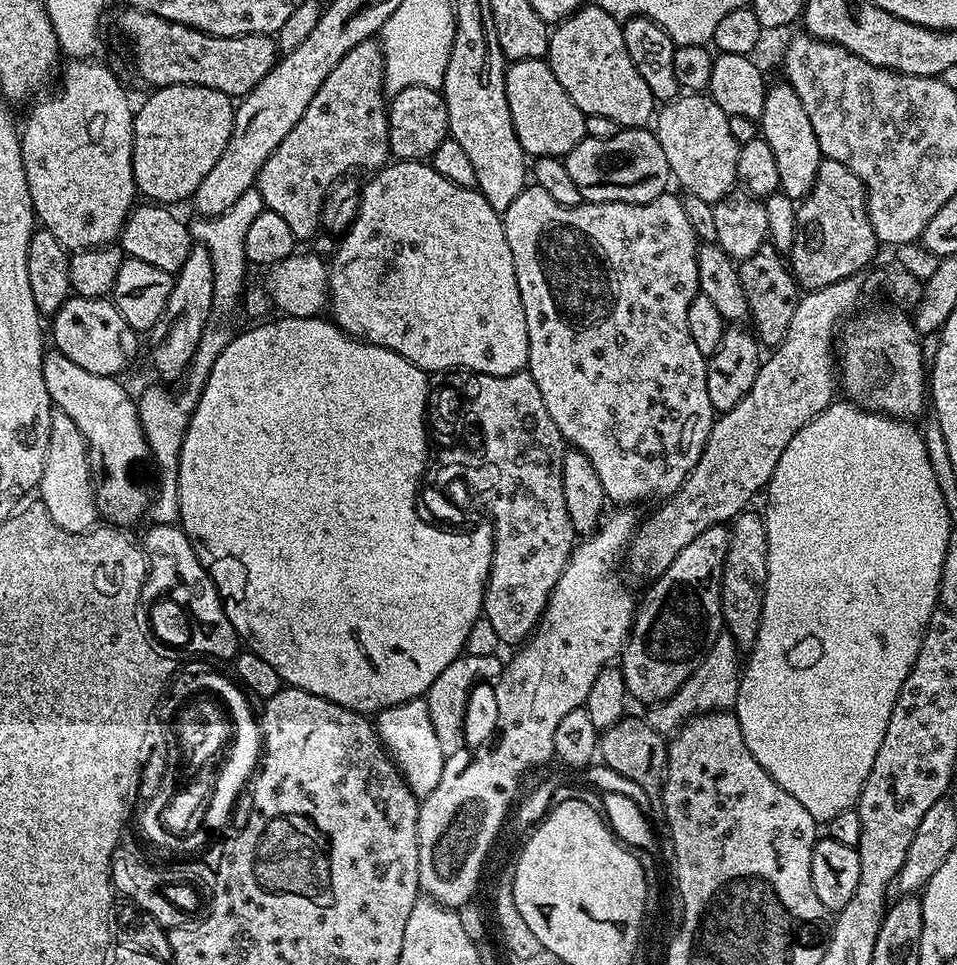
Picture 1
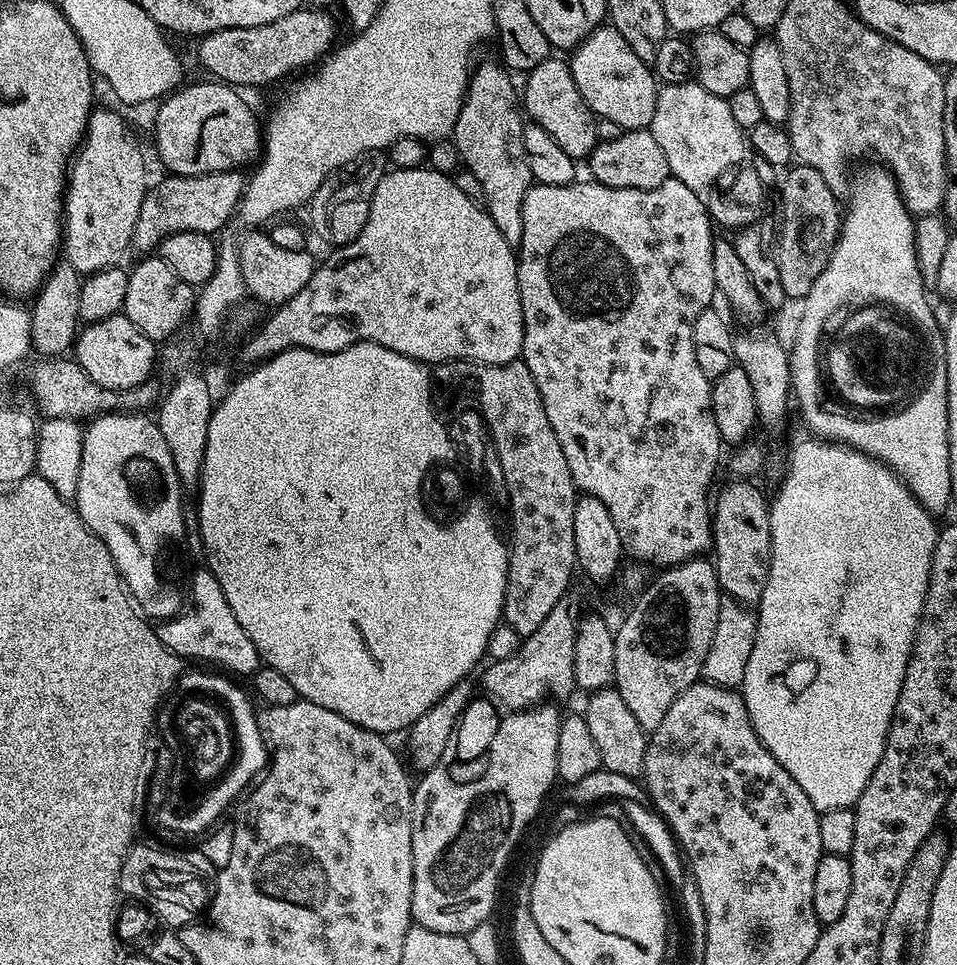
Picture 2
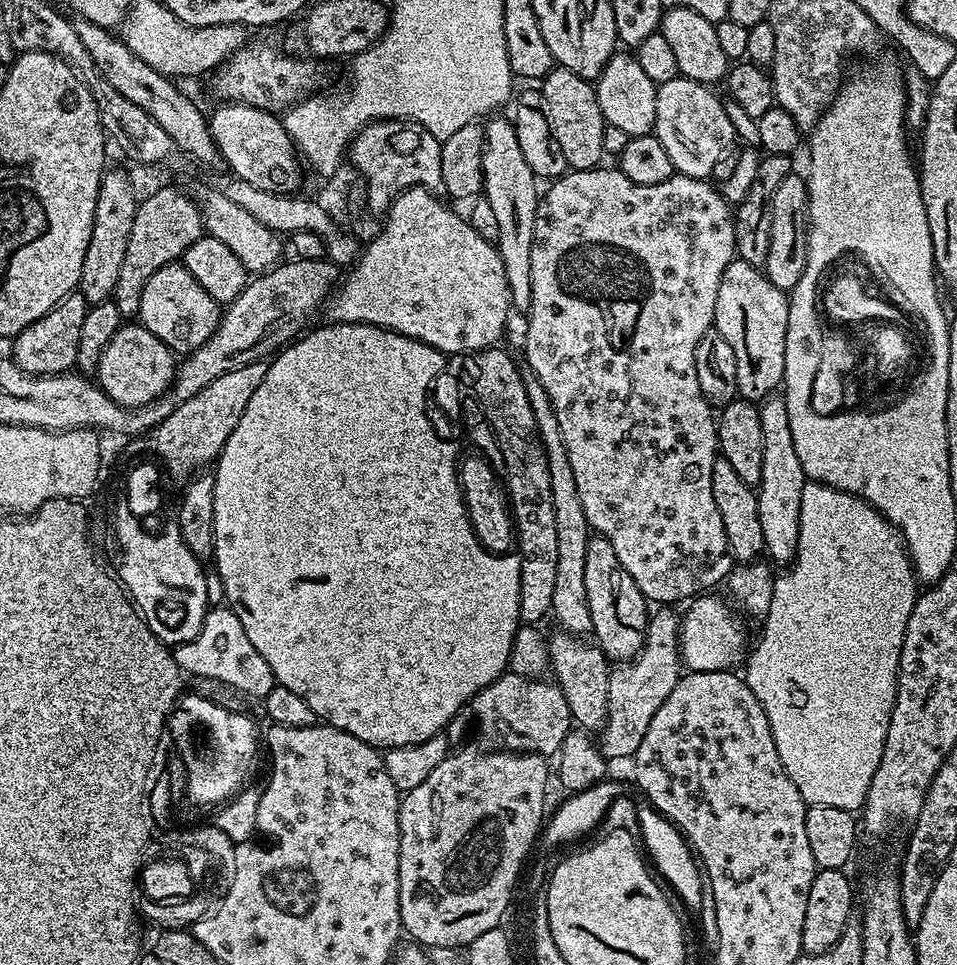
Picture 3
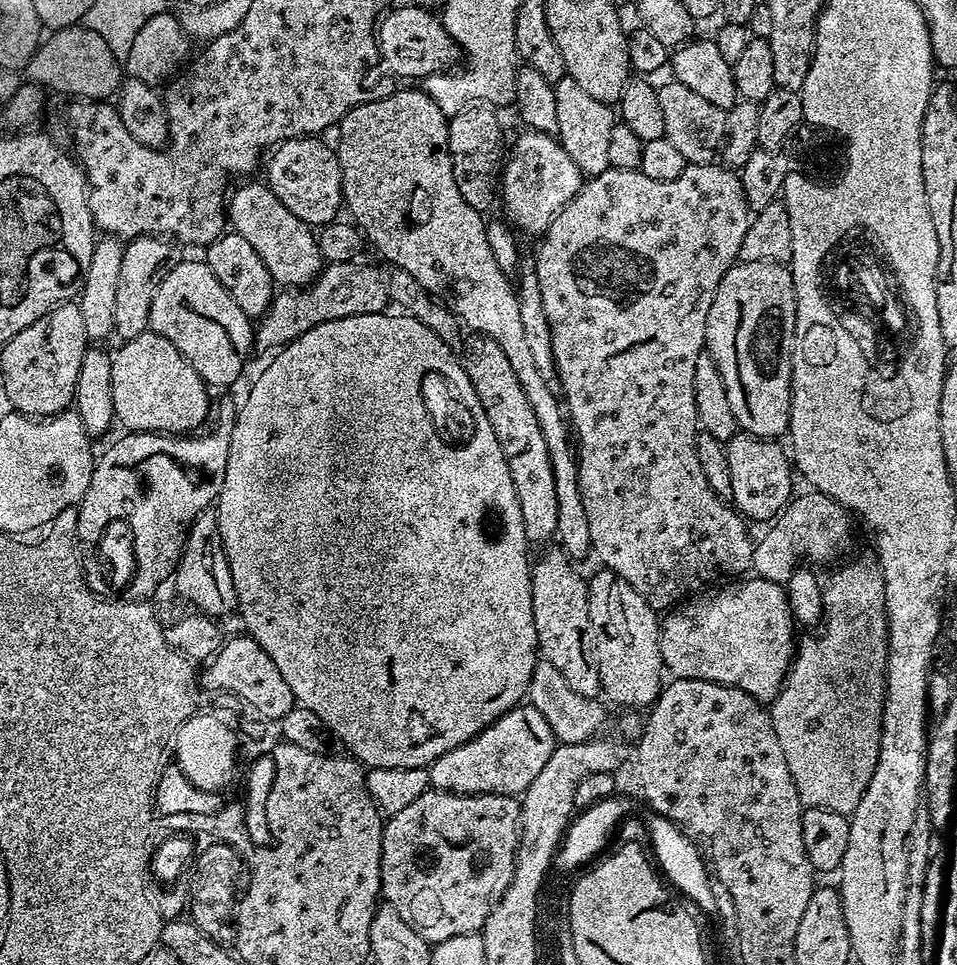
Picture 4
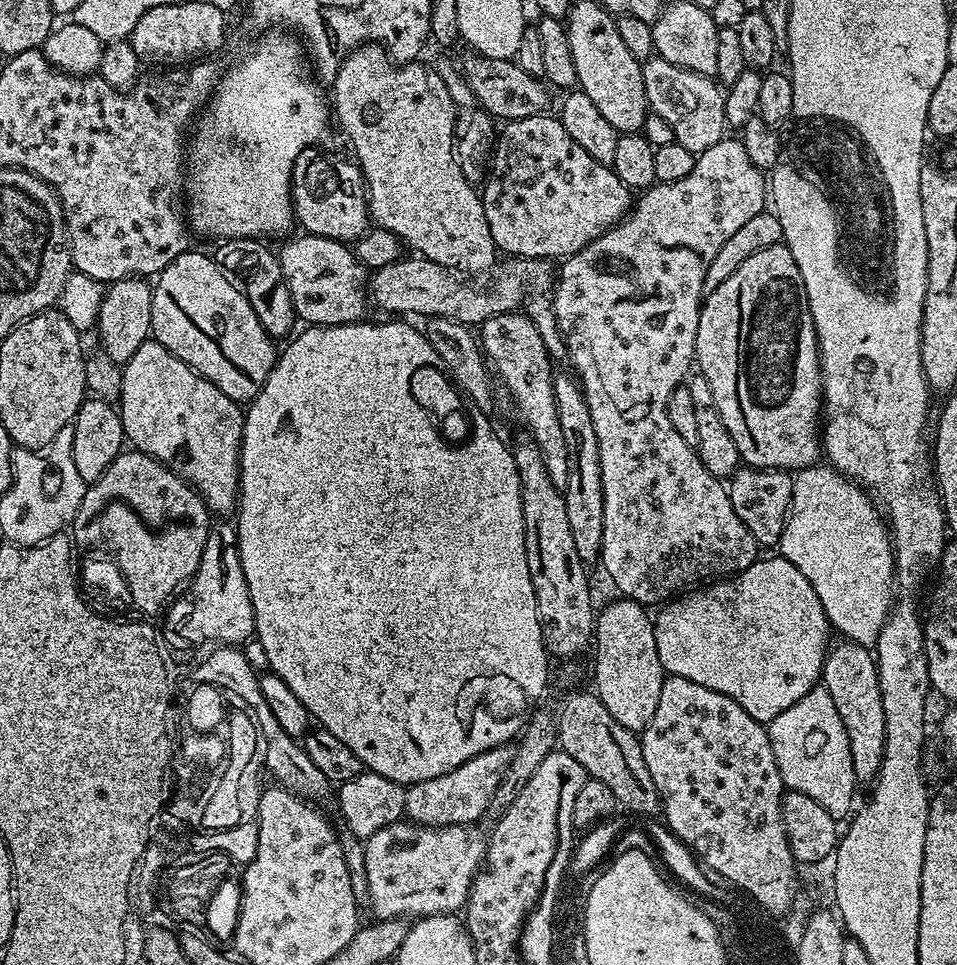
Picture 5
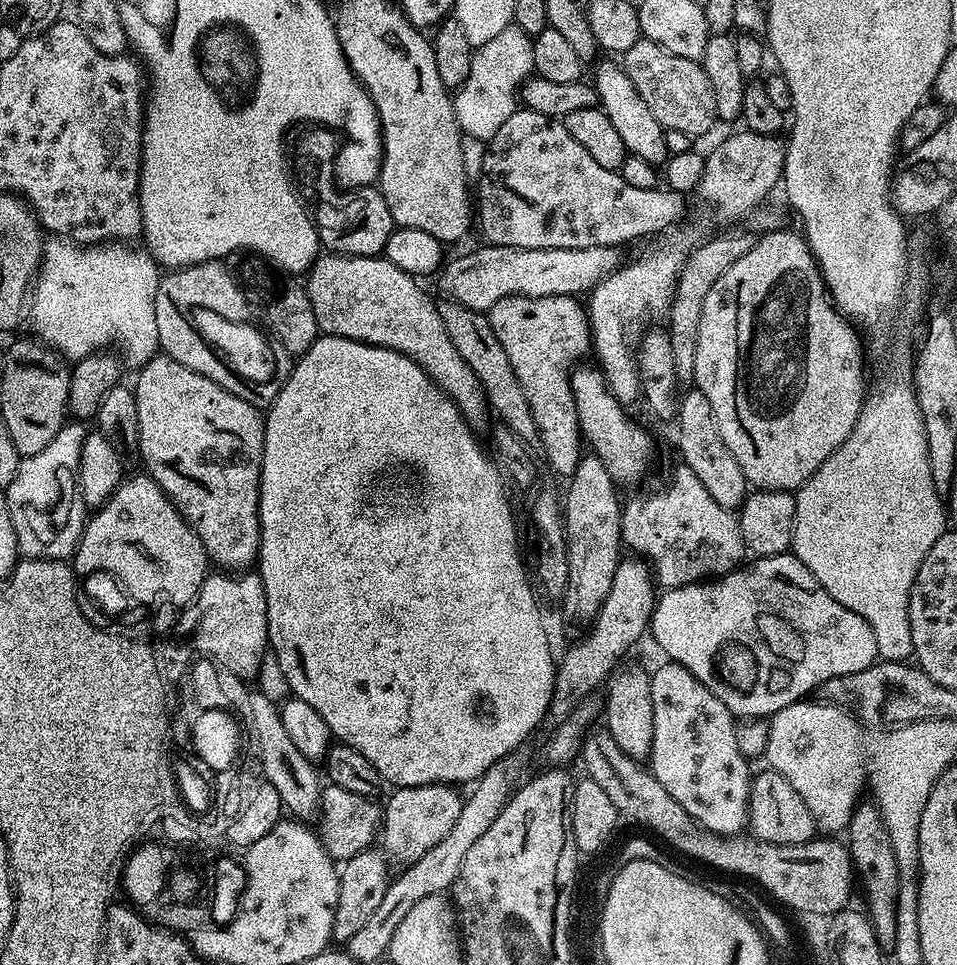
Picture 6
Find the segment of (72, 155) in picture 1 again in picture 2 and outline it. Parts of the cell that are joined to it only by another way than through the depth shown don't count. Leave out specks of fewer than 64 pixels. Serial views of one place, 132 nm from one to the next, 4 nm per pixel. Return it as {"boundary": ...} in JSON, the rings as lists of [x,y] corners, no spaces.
{"boundary":[[[104,108],[93,111],[90,119],[88,119],[88,128],[84,132],[84,139],[75,153],[74,159],[70,164],[70,171],[66,181],[64,190],[64,218],[62,221],[62,256],[70,266],[74,266],[74,270],[80,272],[81,277],[90,276],[93,272],[101,272],[107,268],[115,268],[121,263],[127,252],[132,248],[132,235],[134,234],[134,222],[138,222],[138,210],[142,210],[142,202],[144,195],[147,194],[150,187],[150,179],[148,180],[148,172],[144,169],[144,156],[140,153],[140,148],[136,145],[136,140],[132,137],[132,132],[128,129],[128,124],[116,112]]]}

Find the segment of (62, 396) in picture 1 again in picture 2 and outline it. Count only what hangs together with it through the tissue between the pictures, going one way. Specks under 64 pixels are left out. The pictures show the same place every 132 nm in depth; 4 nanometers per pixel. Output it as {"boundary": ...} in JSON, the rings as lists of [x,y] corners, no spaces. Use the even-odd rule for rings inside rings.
{"boundary":[[[108,412],[105,416],[95,417],[83,429],[74,507],[80,521],[100,539],[106,550],[110,550],[110,558],[114,558],[114,566],[124,579],[124,586],[137,609],[153,621],[171,621],[182,611],[180,543],[184,540],[184,500],[180,497],[182,489],[170,446],[166,446],[166,438],[162,438],[159,423],[148,416],[151,415],[144,412]],[[152,479],[160,483],[160,497],[153,504],[147,504],[131,484],[144,484]]]}

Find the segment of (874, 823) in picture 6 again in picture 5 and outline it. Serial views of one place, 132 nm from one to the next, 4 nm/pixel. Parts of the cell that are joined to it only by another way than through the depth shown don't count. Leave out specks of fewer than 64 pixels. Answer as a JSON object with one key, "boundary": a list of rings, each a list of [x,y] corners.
{"boundary":[[[844,638],[841,644],[833,643],[824,659],[822,686],[834,698],[838,718],[846,726],[846,738],[850,746],[850,762],[854,766],[857,781],[875,781],[884,757],[886,742],[886,714],[882,710],[882,690],[876,669],[875,655],[861,644]]]}

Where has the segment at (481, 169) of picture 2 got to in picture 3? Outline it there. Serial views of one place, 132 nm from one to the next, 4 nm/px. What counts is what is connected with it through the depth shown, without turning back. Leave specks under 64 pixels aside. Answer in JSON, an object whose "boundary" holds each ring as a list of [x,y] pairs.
{"boundary":[[[496,114],[483,127],[484,153],[481,164],[484,171],[484,186],[482,196],[490,202],[498,221],[498,238],[494,243],[496,249],[500,251],[502,266],[506,269],[506,282],[510,290],[513,309],[517,313],[520,311],[520,314],[524,314],[532,304],[530,256],[534,246],[536,211],[541,197],[541,193],[536,192],[538,178],[532,173],[530,166],[526,166],[526,158],[522,158],[522,146],[518,146],[518,136],[515,134],[515,126],[511,119],[503,120],[500,114]]]}

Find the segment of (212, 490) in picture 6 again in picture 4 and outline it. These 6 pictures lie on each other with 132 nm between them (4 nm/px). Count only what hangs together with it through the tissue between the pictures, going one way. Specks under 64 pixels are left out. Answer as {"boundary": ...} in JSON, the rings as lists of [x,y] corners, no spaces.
{"boundary":[[[146,331],[138,334],[138,338],[123,341],[117,352],[111,353],[112,369],[110,382],[114,390],[114,417],[125,424],[128,432],[162,432],[165,434],[192,434],[197,431],[200,423],[207,421],[210,416],[208,404],[209,385],[182,358],[182,354],[166,338],[157,332]]]}

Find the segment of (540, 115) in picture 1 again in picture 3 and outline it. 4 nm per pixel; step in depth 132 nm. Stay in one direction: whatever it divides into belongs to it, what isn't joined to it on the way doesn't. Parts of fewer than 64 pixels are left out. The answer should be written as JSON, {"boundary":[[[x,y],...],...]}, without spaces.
{"boundary":[[[556,66],[544,77],[542,87],[542,111],[549,122],[553,137],[558,138],[558,146],[562,146],[562,154],[566,154],[569,169],[581,172],[597,167],[605,159],[602,134],[606,125],[602,106],[598,106],[593,81],[583,80],[581,76],[574,74],[574,70]]]}

